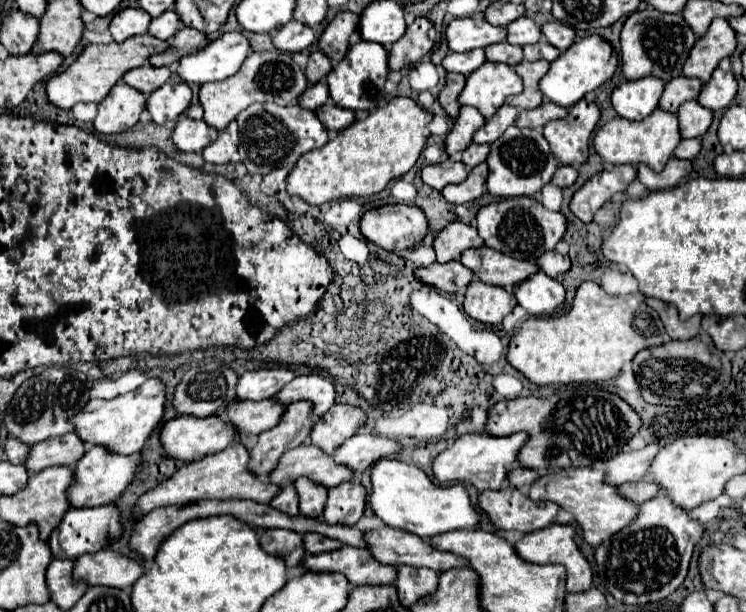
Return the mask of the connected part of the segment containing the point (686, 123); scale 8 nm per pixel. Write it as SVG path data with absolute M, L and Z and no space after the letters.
M690 100L688 104L680 106L678 124L682 138L700 138L712 124L712 112L700 106L696 100Z

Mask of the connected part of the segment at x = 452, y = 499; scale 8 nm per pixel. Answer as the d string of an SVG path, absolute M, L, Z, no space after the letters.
M382 458L374 464L370 506L374 514L382 518L390 528L412 532L422 540L430 540L432 536L460 528L476 528L480 522L480 514L470 502L464 484L438 486L426 476L424 470L396 458Z

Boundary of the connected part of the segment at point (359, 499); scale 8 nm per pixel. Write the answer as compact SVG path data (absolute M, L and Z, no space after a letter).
M344 482L328 490L324 518L328 524L354 526L366 510L366 488L360 482Z

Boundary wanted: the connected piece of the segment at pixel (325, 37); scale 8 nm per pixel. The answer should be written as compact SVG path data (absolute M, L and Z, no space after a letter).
M338 12L334 20L324 28L322 36L318 38L318 50L322 50L332 64L338 64L346 50L348 50L348 38L356 30L358 14L354 12Z

